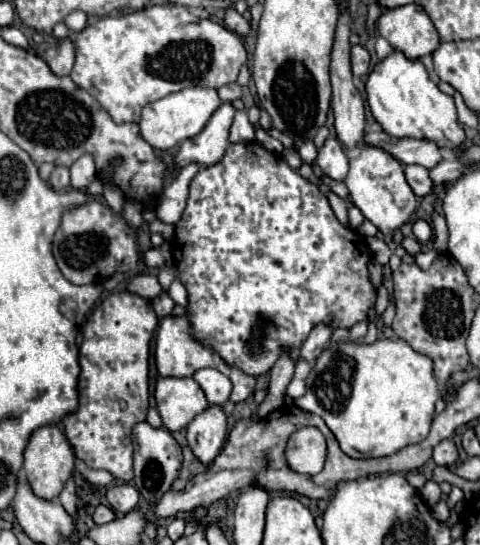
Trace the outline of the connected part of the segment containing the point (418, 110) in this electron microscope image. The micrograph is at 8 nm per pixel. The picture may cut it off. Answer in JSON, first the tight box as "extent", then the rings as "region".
{"extent":[366,51,464,149],"region":[[[392,51],[386,59],[374,65],[366,81],[366,95],[374,119],[384,127],[388,135],[430,139],[440,147],[450,149],[464,141],[464,131],[456,121],[454,99],[438,89],[420,59],[408,59],[400,51]]]}

